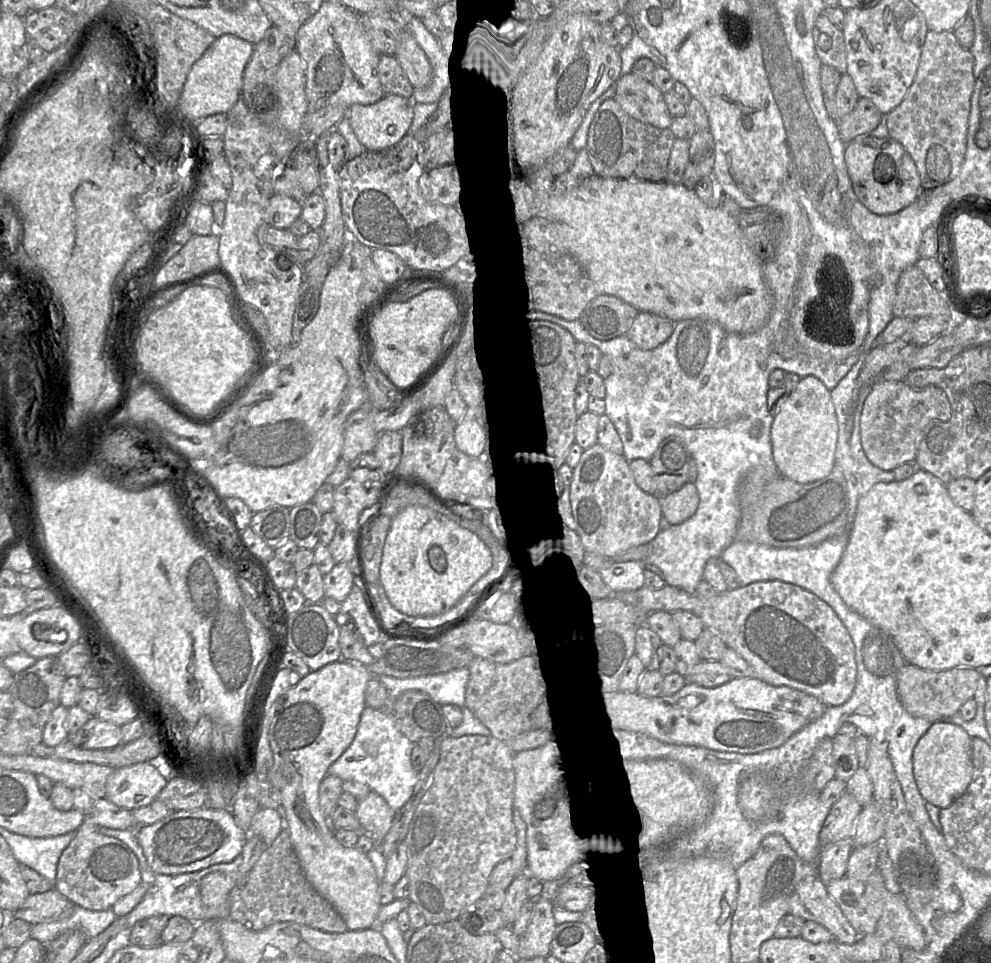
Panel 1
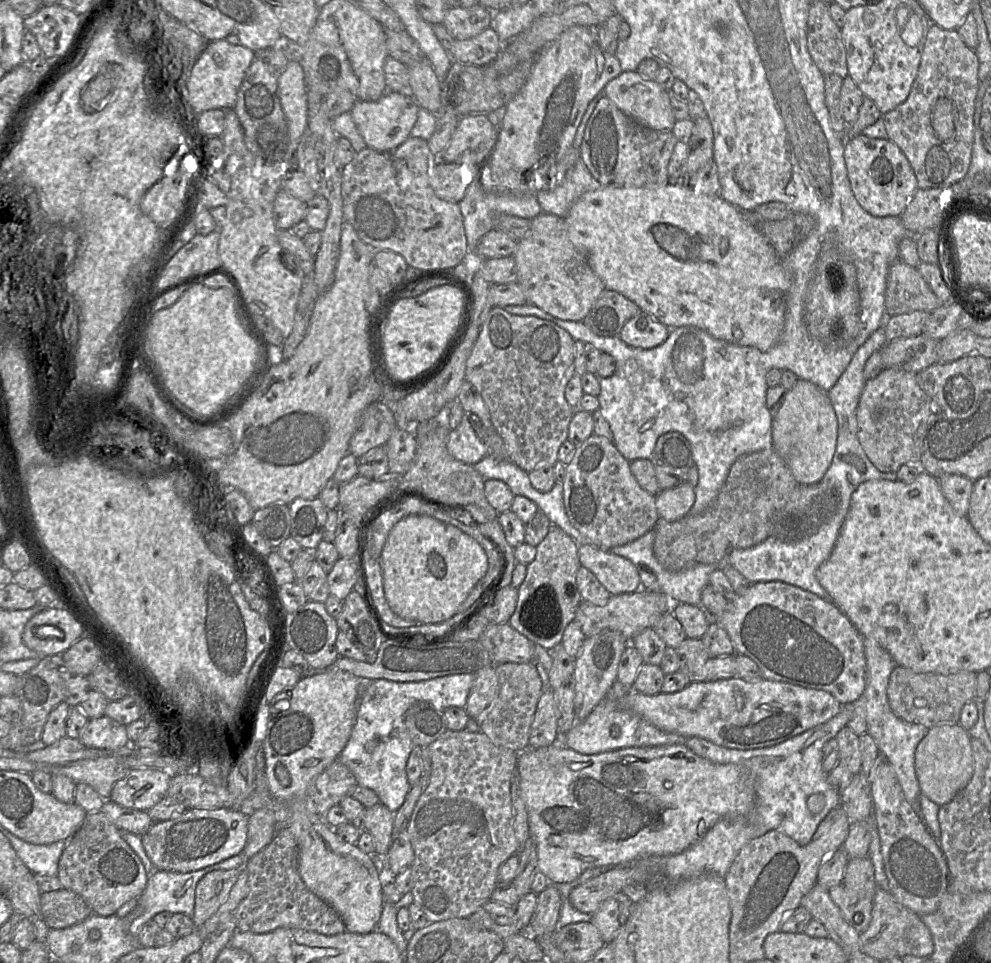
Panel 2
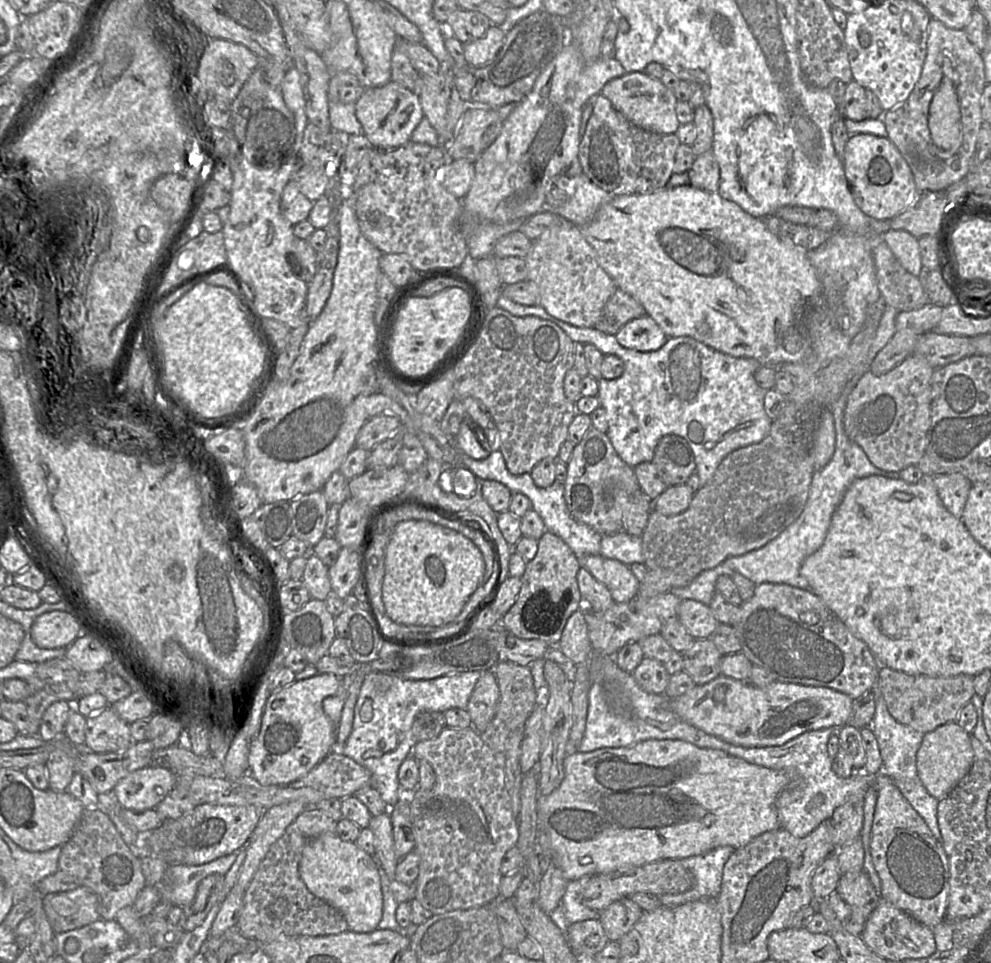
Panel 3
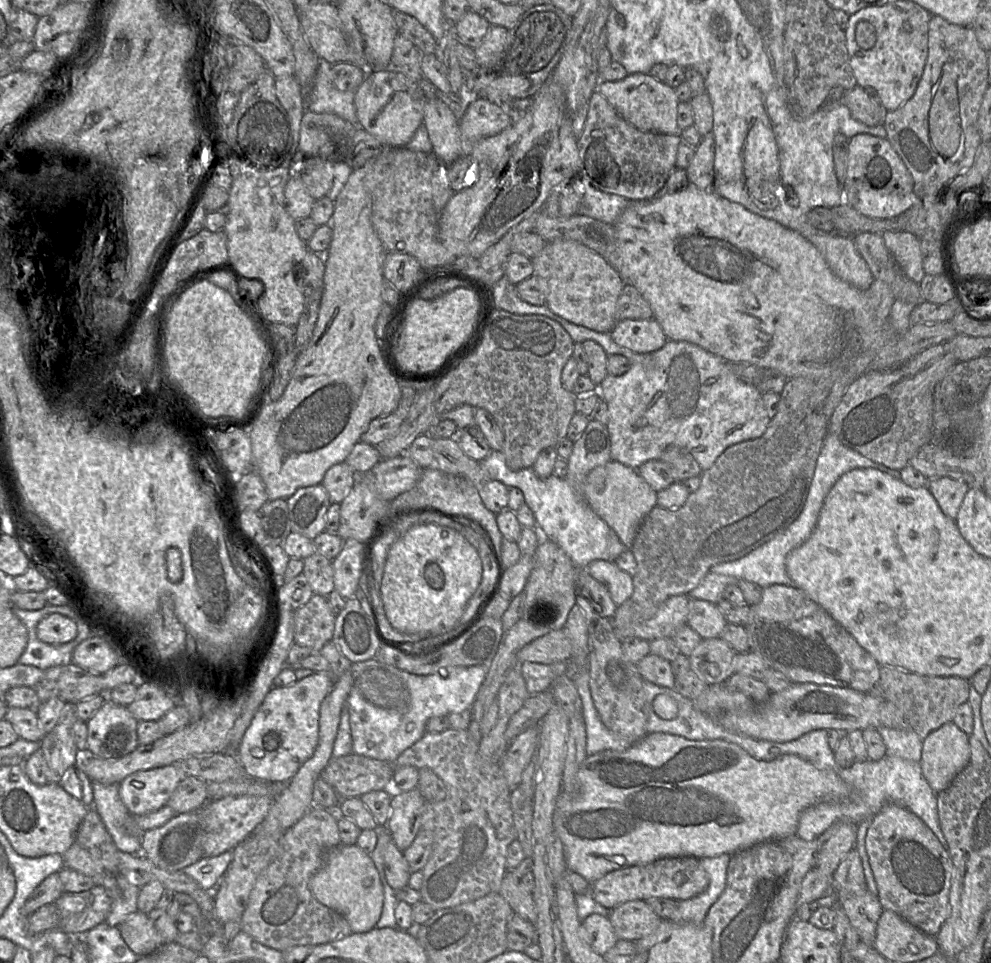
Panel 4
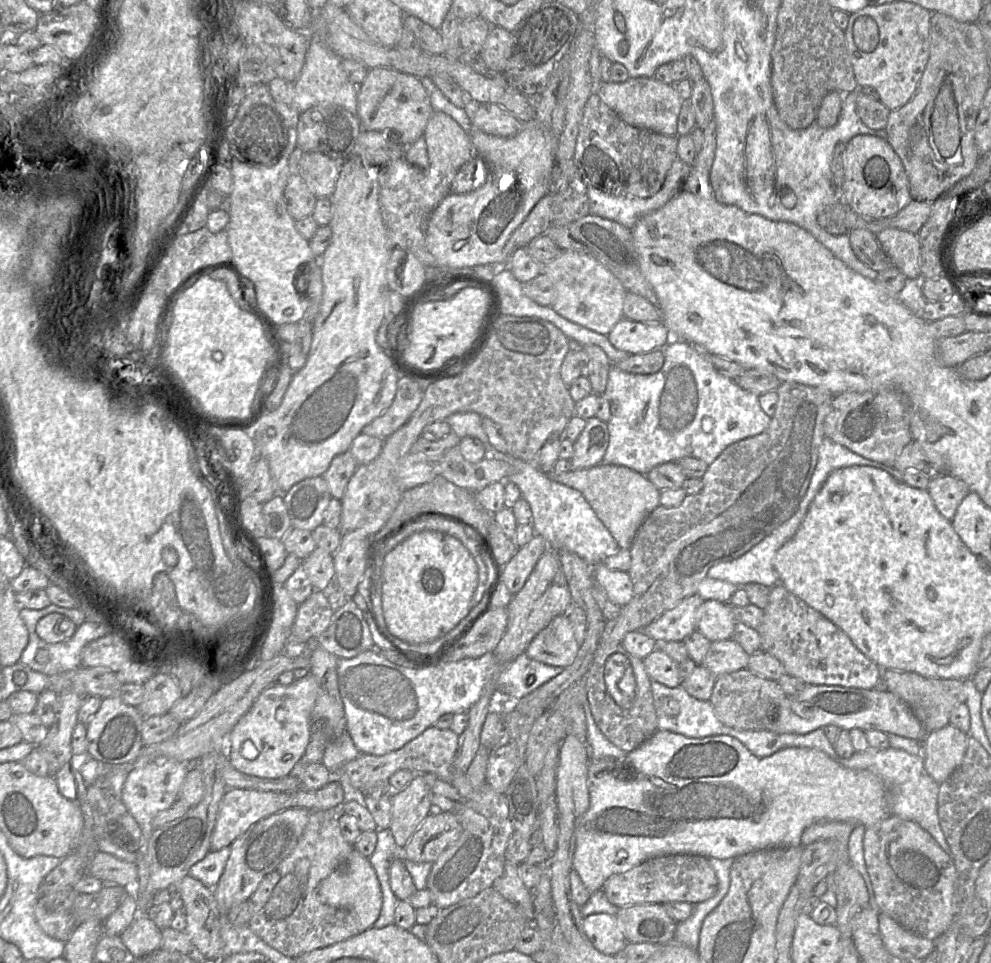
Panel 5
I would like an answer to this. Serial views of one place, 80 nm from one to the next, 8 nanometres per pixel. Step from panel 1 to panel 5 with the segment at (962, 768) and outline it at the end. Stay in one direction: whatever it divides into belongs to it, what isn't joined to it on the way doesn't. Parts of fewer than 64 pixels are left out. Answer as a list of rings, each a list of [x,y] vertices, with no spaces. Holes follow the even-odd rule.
[[[950,723],[928,733],[923,740],[923,757],[927,773],[943,783],[964,759],[968,734]]]

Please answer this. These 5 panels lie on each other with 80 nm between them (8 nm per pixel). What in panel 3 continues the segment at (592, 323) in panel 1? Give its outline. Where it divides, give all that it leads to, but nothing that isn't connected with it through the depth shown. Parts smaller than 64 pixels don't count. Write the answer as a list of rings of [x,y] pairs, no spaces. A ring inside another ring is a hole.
[[[617,289],[606,302],[594,328],[615,335],[627,322],[644,315],[644,307],[634,297]]]

